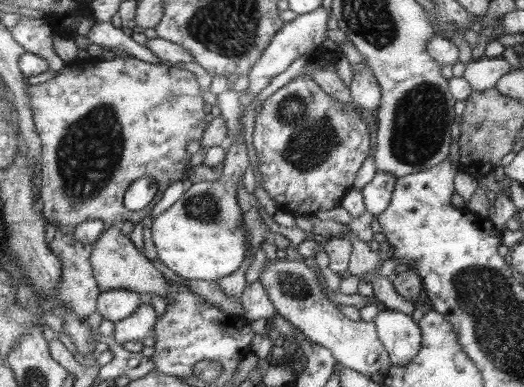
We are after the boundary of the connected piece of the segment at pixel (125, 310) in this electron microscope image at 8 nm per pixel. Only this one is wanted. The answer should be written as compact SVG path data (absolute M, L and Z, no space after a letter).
M129 289L101 291L98 296L99 314L113 323L132 316L141 306L141 296Z

